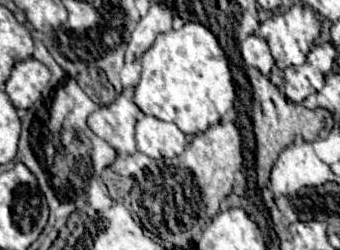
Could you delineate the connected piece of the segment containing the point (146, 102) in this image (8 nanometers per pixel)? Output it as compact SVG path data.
M188 21L182 29L160 33L154 45L142 55L142 79L134 89L134 103L162 121L178 125L186 135L206 131L234 105L236 93L228 59L218 39L198 21Z

